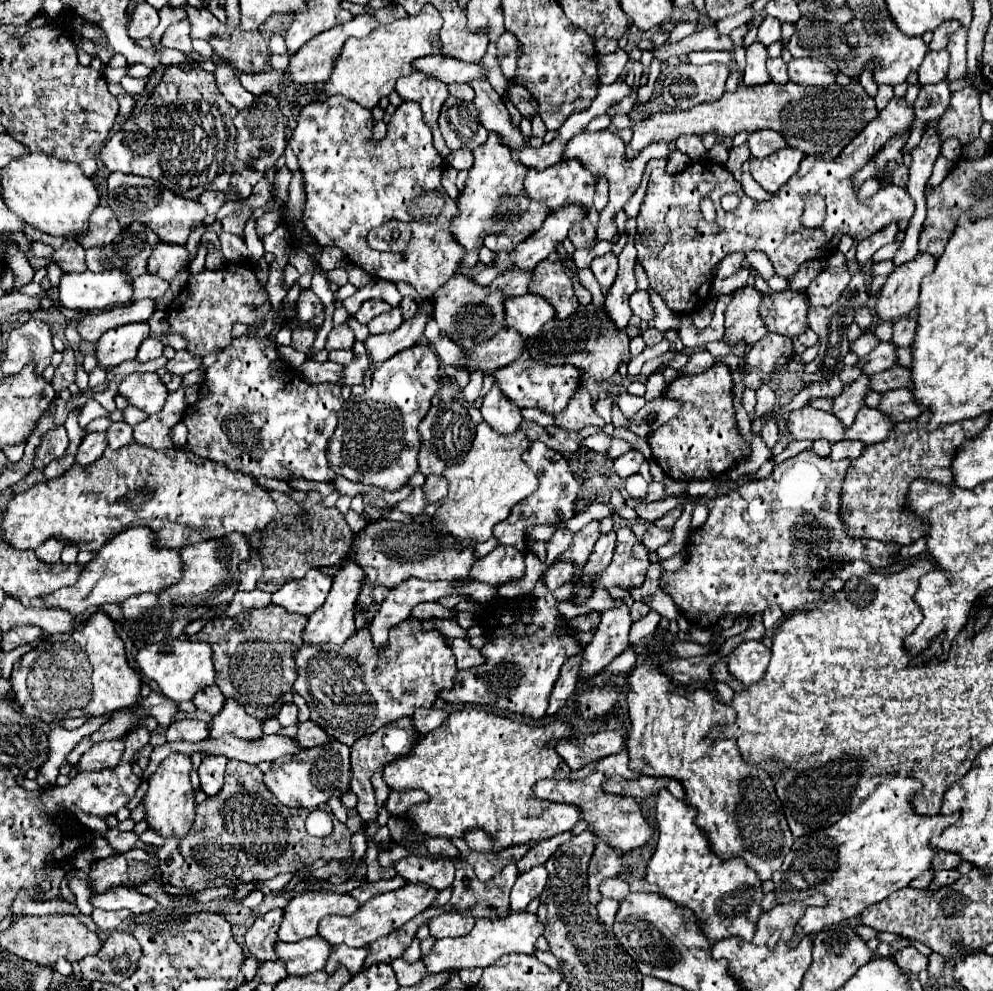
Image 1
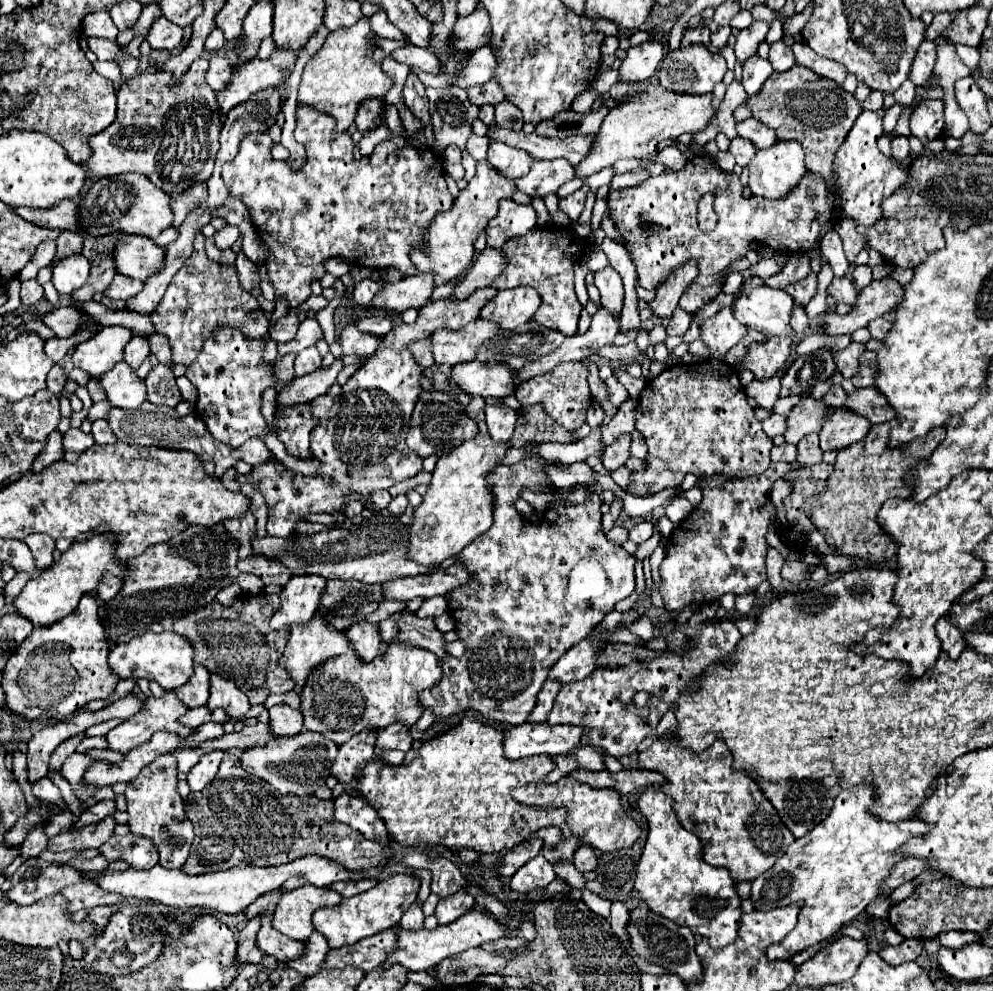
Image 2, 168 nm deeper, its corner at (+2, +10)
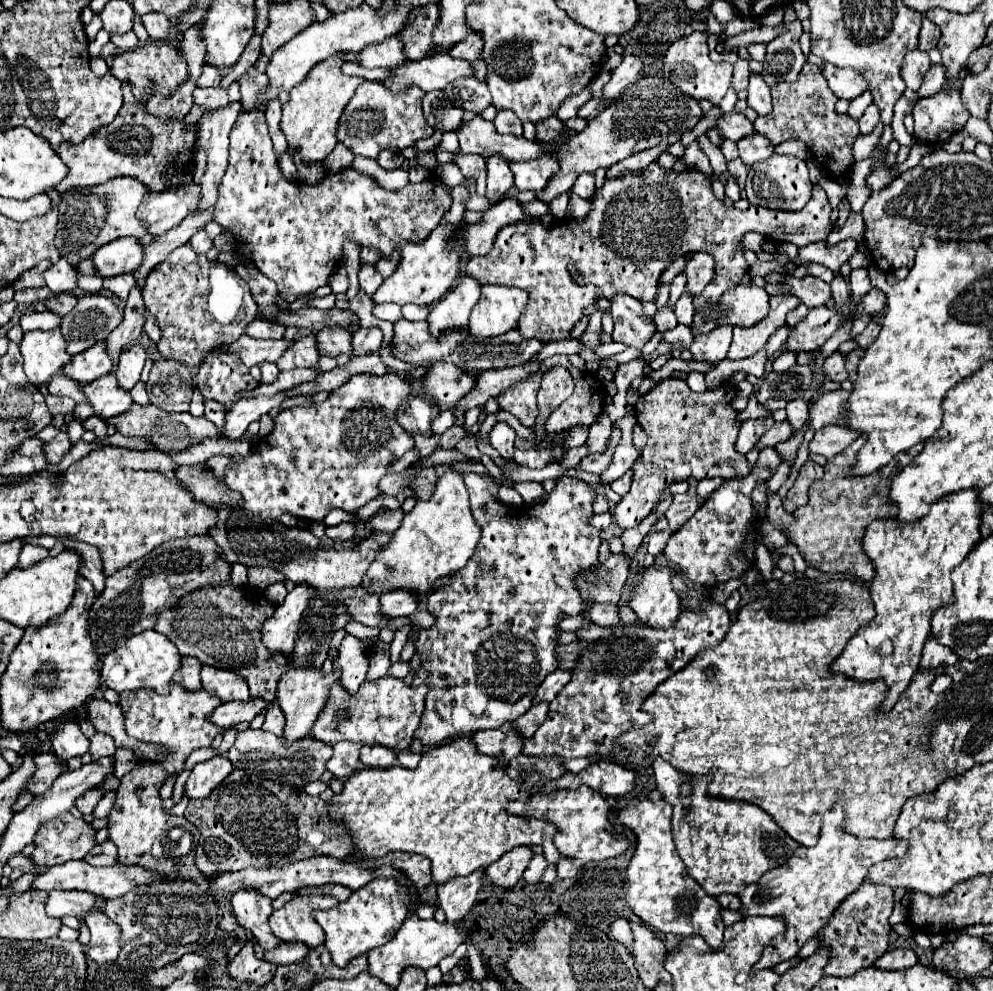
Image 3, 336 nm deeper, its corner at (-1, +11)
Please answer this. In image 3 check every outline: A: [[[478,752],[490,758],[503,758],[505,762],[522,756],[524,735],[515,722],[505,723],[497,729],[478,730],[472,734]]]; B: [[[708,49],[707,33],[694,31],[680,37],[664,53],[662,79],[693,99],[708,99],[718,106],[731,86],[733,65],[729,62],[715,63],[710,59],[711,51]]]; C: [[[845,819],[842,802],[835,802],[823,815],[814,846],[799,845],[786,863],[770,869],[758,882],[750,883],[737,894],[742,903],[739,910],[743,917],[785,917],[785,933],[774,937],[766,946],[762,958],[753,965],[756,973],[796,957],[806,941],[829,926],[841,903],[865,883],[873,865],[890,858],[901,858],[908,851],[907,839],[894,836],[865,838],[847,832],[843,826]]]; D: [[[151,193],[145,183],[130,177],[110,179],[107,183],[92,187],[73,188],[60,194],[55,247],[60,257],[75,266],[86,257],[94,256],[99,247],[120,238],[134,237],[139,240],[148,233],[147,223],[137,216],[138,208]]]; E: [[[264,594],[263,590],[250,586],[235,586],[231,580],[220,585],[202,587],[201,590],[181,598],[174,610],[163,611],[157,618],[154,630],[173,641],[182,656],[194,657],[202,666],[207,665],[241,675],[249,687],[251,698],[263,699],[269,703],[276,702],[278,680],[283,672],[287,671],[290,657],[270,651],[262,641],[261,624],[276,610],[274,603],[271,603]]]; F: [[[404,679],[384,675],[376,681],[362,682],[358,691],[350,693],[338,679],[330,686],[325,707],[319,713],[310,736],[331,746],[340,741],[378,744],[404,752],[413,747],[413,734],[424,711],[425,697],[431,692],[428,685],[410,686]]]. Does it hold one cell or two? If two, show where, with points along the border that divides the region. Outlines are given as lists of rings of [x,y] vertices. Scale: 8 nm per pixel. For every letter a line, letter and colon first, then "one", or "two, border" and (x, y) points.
A: one
B: one
C: one
D: one
E: one
F: one

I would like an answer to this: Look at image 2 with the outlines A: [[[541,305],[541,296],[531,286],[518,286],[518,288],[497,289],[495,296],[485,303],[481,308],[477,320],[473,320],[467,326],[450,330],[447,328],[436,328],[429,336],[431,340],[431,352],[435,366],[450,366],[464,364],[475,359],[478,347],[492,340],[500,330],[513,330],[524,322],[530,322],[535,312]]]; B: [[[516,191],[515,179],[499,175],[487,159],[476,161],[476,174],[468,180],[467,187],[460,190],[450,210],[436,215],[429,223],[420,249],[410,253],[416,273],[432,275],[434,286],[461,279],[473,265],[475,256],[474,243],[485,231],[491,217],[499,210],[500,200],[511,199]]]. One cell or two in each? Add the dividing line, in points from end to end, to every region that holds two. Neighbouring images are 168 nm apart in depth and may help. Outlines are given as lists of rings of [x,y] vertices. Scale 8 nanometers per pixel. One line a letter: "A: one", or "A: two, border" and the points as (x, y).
A: two, border (478, 318), (489, 319), (500, 329)
B: one

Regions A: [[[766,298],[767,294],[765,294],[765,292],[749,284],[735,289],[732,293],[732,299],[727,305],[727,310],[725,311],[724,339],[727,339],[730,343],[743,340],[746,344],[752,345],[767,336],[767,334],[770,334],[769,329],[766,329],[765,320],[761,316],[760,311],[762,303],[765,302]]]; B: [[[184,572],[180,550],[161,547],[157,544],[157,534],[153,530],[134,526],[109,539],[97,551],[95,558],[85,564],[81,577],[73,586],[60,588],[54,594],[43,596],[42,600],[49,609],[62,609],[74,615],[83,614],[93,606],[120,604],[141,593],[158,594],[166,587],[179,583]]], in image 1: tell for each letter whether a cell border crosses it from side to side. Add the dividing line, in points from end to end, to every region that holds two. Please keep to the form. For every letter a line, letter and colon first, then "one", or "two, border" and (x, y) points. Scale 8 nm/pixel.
A: one
B: one

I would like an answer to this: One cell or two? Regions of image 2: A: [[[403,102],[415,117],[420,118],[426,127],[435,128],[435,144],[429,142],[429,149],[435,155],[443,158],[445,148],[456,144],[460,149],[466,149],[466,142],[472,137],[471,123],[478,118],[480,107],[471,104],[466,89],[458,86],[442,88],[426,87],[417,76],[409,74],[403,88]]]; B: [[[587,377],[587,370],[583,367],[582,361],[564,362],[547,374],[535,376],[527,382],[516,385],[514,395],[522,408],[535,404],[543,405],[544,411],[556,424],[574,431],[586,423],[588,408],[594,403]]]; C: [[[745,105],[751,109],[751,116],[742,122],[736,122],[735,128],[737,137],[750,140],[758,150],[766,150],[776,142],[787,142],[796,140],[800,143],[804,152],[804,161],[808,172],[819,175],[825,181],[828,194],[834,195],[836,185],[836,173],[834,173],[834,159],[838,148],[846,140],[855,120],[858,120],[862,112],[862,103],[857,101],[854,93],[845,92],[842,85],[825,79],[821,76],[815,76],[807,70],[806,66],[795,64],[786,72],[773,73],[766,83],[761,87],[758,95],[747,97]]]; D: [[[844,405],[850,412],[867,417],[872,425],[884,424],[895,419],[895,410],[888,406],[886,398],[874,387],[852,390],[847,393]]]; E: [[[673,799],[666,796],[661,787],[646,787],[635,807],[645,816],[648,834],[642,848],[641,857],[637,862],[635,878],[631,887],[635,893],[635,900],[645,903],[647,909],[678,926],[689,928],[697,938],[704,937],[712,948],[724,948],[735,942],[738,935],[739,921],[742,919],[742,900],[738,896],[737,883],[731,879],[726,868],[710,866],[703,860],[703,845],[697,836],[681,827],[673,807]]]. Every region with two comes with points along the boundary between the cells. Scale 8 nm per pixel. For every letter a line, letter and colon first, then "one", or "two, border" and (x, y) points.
A: two, border (426, 87), (425, 95), (428, 100), (429, 126)
B: one
C: two, border (752, 117), (765, 123), (774, 132), (778, 140)
D: one
E: one

